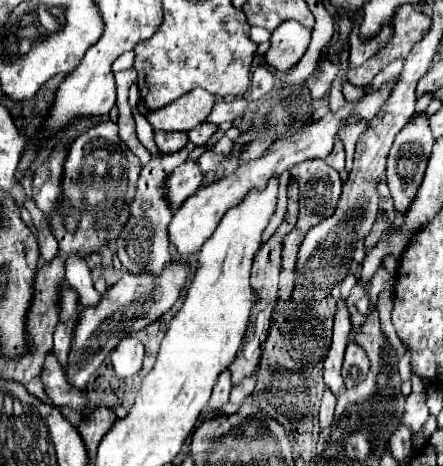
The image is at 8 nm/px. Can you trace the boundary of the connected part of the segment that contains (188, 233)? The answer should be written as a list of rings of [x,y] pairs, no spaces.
[[[393,82],[391,84],[385,84],[383,88],[379,90],[373,90],[373,92],[367,92],[367,96],[361,100],[361,102],[349,102],[345,104],[339,112],[327,112],[321,120],[293,132],[291,136],[283,136],[279,140],[275,140],[269,150],[257,158],[257,160],[251,160],[249,164],[245,166],[239,166],[233,174],[221,178],[221,180],[215,180],[211,184],[205,184],[201,186],[193,196],[189,196],[173,214],[173,220],[169,224],[169,242],[177,248],[177,252],[183,256],[183,258],[189,258],[193,256],[201,244],[215,232],[217,224],[221,222],[223,214],[241,204],[243,198],[251,192],[251,190],[265,190],[267,182],[271,176],[281,176],[287,168],[303,162],[303,160],[309,160],[309,158],[325,158],[331,148],[333,148],[333,140],[335,140],[335,134],[341,130],[341,126],[345,122],[355,122],[355,120],[371,120],[377,110],[385,104],[385,98],[389,98],[389,90],[393,88]]]

